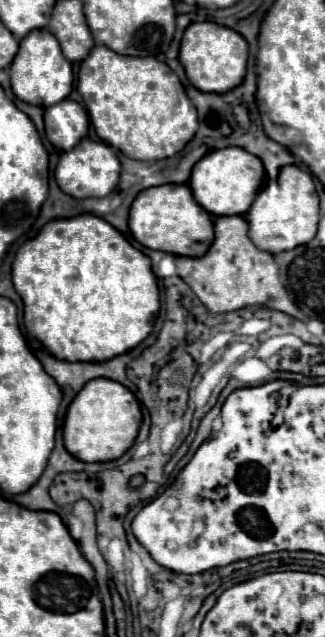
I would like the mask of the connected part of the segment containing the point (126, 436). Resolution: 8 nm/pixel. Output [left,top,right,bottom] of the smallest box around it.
[63,378,141,462]

